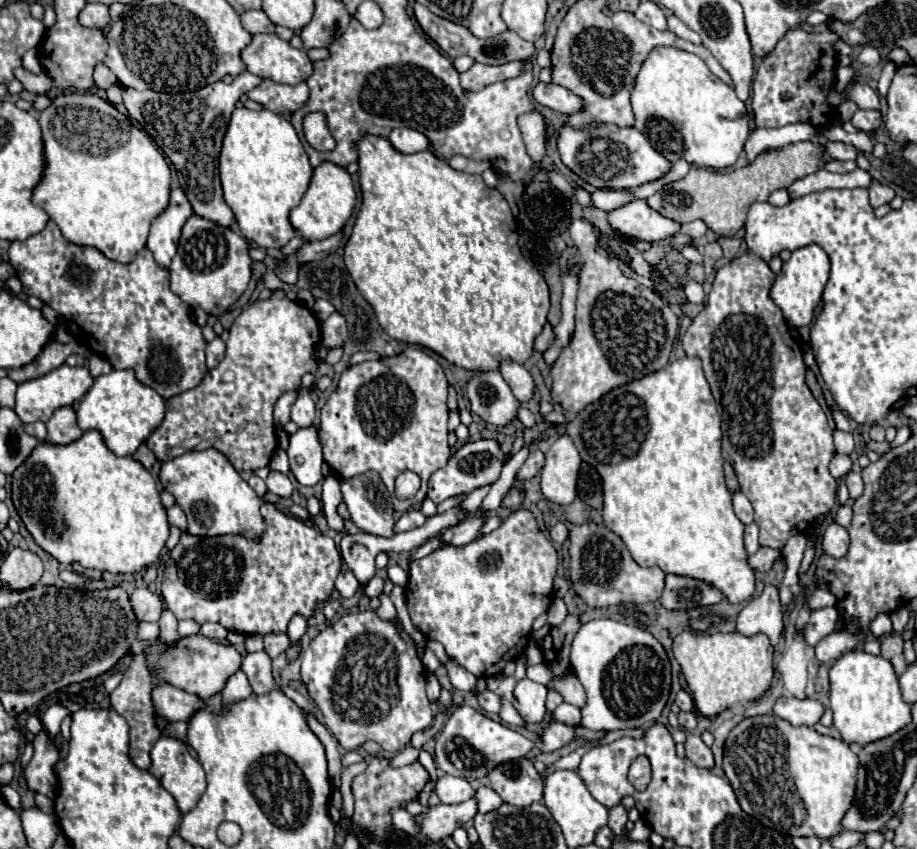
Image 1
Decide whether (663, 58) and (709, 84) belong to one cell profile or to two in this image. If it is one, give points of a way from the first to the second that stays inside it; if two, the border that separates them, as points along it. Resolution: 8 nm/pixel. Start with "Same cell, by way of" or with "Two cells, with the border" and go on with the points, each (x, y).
Same cell, by way of (682, 77)

